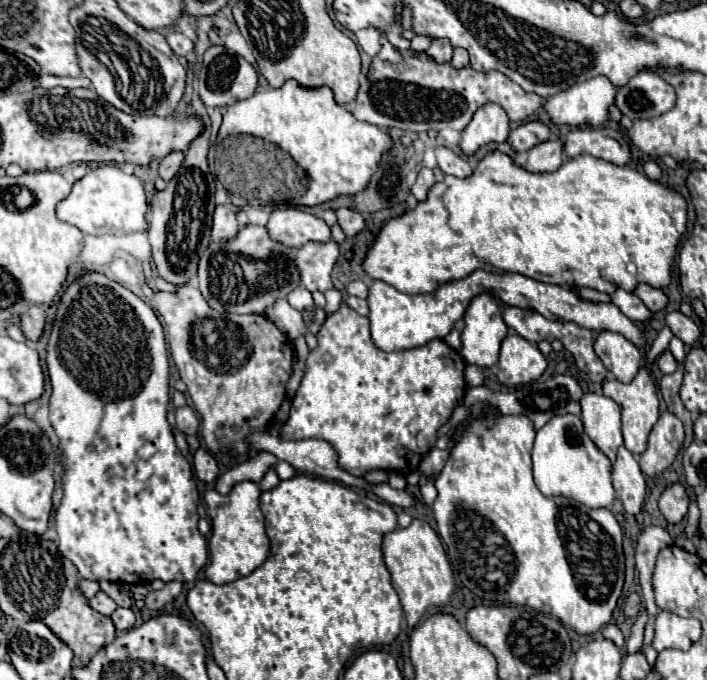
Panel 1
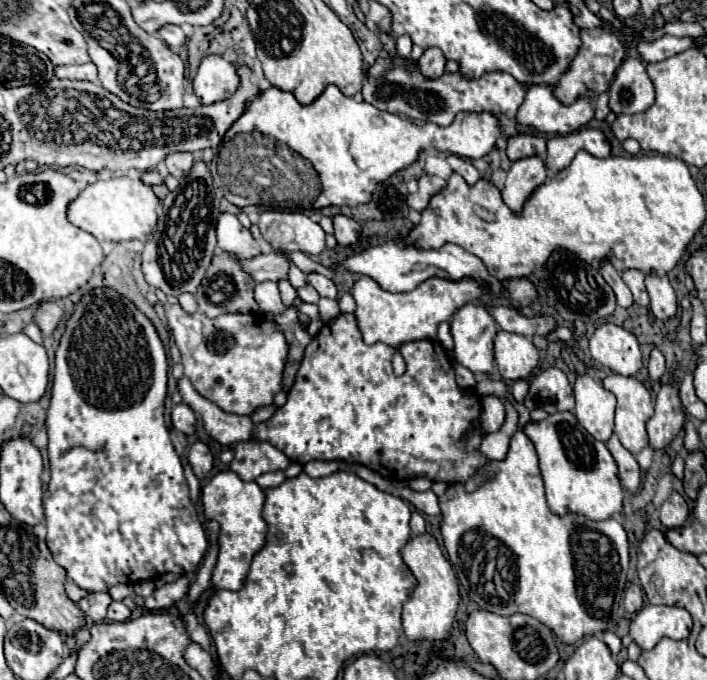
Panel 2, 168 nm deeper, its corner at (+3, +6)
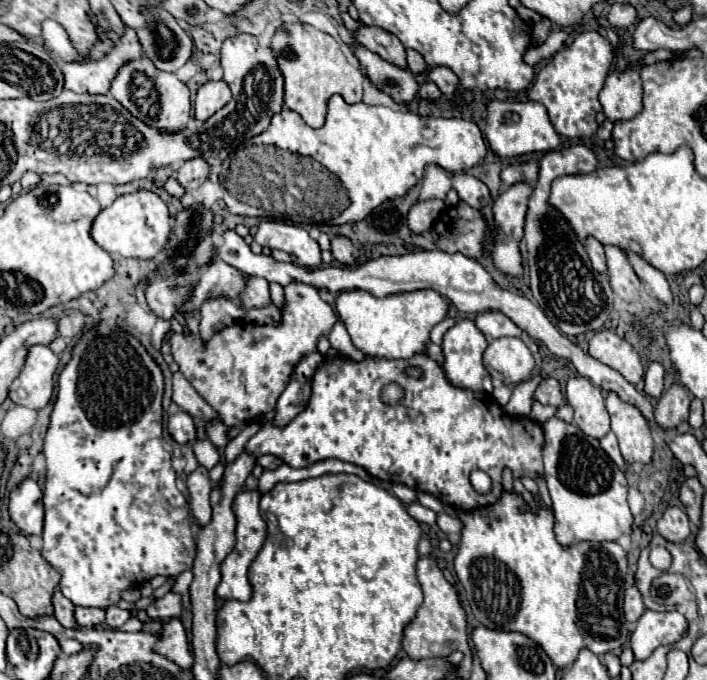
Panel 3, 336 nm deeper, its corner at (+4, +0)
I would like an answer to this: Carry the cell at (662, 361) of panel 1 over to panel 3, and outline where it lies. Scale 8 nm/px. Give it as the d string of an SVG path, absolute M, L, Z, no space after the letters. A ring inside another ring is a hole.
M651 363L645 371L645 393L649 397L661 397L663 393L663 377L665 377L665 369L661 363Z

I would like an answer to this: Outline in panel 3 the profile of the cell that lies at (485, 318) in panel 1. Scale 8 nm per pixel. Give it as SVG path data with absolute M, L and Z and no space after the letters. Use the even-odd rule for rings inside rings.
M461 319L457 321L457 325L453 325L445 335L443 335L443 371L445 377L449 379L451 385L461 387L461 389L469 389L469 391L485 391L491 393L493 385L491 385L491 377L483 367L483 351L487 347L485 335L481 335L481 331L477 331L477 325L471 319Z

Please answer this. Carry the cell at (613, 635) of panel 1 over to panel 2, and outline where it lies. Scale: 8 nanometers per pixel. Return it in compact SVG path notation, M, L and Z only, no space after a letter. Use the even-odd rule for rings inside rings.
M610 629L602 633L602 641L610 647L612 655L618 655L618 651L622 649L622 641L620 641L620 637L618 637L614 631L610 631Z

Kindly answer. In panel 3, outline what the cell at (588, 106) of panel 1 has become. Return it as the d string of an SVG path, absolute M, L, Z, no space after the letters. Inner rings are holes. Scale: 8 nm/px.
M491 99L487 103L487 141L497 157L519 157L527 153L547 153L561 145L545 107L539 103L503 103Z

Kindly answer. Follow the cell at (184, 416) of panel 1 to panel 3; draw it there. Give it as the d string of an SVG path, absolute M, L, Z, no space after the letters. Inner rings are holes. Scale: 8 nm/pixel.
M179 411L179 413L171 415L169 421L167 421L167 429L169 429L169 435L179 445L195 441L195 419L185 411Z

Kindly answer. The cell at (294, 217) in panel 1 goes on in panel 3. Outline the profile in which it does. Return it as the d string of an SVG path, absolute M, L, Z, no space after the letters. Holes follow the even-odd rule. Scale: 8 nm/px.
M263 221L255 233L255 243L267 249L281 249L293 257L295 265L317 269L321 265L321 249L315 239L299 225Z

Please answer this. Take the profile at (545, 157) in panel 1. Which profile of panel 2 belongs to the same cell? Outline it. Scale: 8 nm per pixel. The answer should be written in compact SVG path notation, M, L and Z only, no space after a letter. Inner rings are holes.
M534 155L534 157L514 161L508 171L506 185L502 189L502 197L504 197L506 205L514 213L520 213L528 195L534 191L536 185L546 181L546 177L548 177L548 167L542 157Z

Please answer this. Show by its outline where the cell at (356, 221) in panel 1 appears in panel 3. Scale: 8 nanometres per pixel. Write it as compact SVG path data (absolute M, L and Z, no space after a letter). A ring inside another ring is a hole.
M333 237L331 239L331 255L341 265L353 265L357 261L359 251L357 251L357 247L353 243L349 243L349 239L345 239L345 237Z

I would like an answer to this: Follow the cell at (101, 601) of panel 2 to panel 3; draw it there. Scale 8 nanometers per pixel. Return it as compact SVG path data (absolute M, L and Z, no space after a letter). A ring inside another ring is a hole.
M75 607L75 621L79 627L99 627L105 621L105 611L91 607Z

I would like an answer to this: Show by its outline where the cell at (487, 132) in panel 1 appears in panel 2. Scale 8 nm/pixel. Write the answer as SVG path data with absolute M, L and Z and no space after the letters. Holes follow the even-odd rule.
M328 85L324 93L310 105L302 105L292 93L278 87L260 91L244 109L244 113L226 131L226 139L236 133L270 133L280 143L290 145L296 153L306 157L318 171L322 193L314 205L360 205L370 201L378 183L386 181L392 173L416 161L420 149L434 149L454 153L464 159L484 157L500 137L500 121L494 113L462 111L448 127L440 125L414 125L412 121L374 109L370 103L346 97L336 85Z

